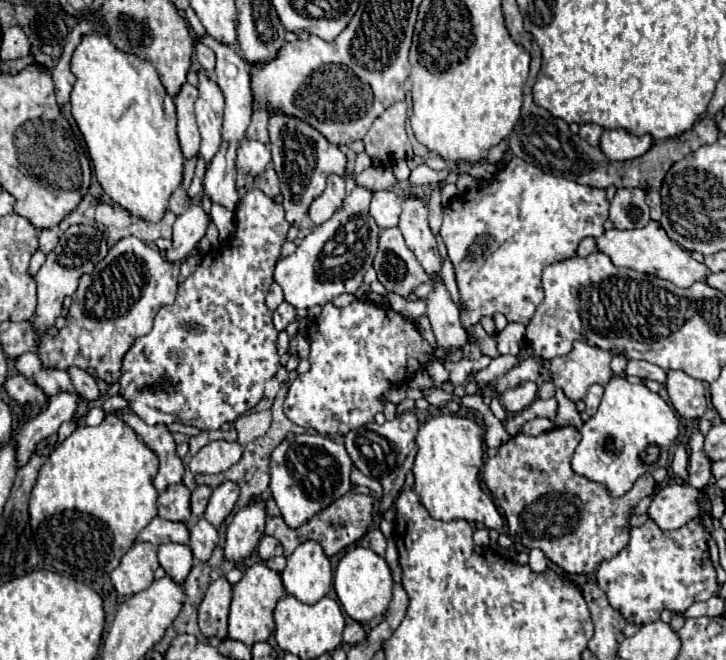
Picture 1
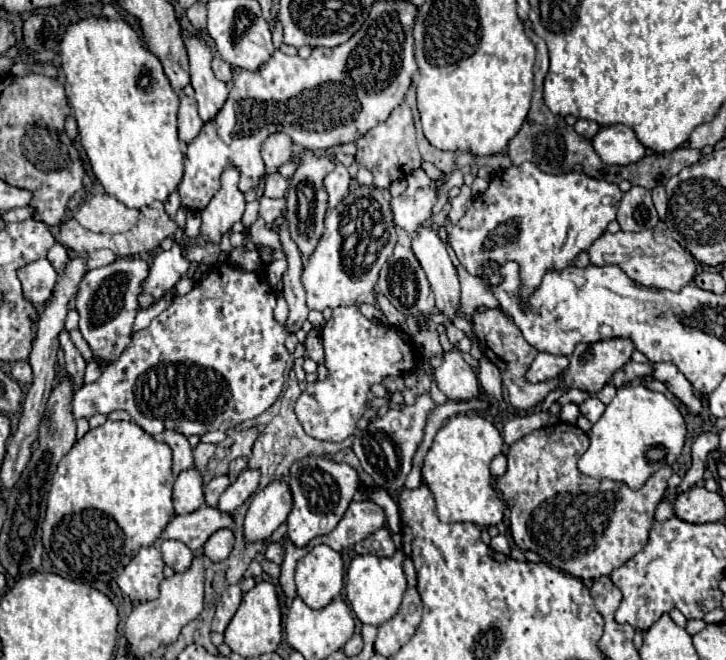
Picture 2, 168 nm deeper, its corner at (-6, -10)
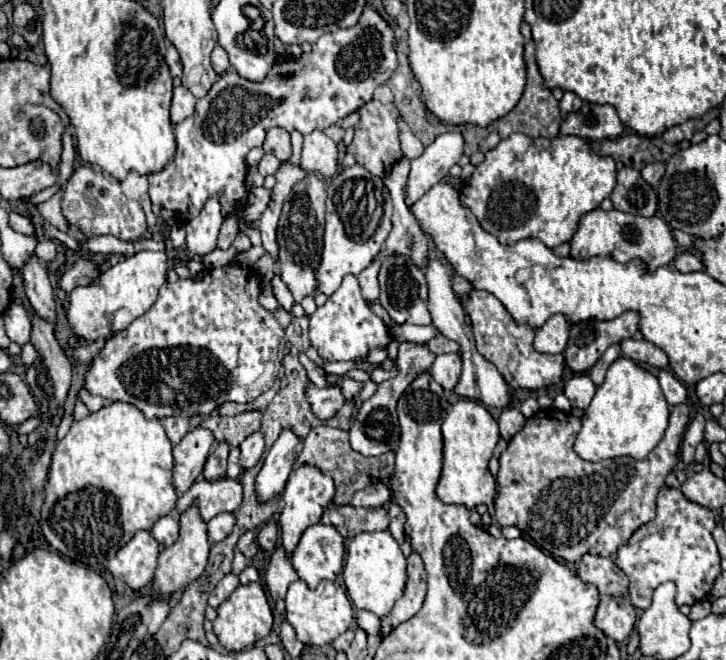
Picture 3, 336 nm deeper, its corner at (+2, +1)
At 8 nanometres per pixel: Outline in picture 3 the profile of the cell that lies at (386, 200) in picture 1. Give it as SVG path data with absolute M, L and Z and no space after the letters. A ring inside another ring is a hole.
M446 132L436 136L436 140L424 148L422 156L412 160L412 170L404 190L406 204L414 204L418 198L424 196L428 188L448 176L448 170L460 160L462 150L462 132Z

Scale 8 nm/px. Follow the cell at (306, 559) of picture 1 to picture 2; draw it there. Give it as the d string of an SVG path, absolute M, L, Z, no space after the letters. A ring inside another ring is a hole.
M316 545L296 567L296 595L312 609L326 607L344 585L344 563L340 553L328 545Z

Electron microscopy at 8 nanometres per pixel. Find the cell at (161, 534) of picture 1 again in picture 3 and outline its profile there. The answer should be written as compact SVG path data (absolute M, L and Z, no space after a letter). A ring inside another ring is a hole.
M200 478L188 492L184 492L178 500L178 512L190 508L196 500L202 518L208 522L220 512L236 512L242 504L242 484L232 478L220 480L204 480Z

